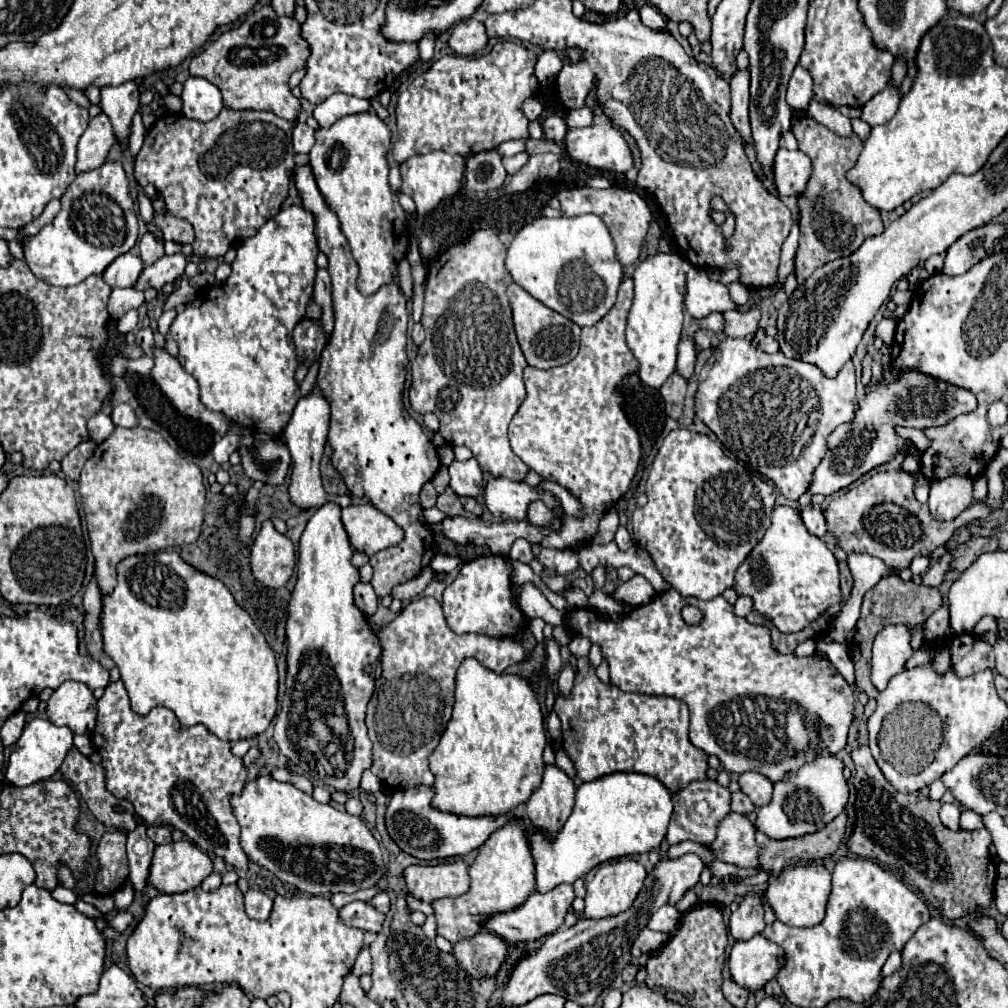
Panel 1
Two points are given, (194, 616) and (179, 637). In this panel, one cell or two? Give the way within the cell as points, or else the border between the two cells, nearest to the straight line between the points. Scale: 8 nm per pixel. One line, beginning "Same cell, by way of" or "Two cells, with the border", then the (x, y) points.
Same cell, by way of (181, 623)

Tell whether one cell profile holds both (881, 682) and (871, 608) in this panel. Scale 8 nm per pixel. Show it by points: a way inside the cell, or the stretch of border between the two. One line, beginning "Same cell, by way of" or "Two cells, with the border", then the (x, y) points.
Two cells, with the border (879, 691), (876, 690), (871, 681), (871, 653), (876, 634), (880, 630), (887, 628), (890, 624), (907, 624), (912, 629), (911, 645), (915, 651)

